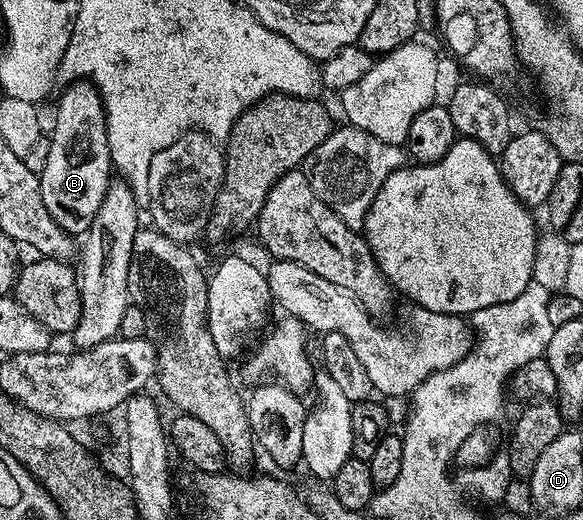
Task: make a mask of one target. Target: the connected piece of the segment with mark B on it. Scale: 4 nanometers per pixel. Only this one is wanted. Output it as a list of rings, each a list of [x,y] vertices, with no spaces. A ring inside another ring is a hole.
[[[73,82],[63,91],[56,104],[56,125],[50,134],[49,161],[39,174],[40,189],[42,202],[46,202],[46,210],[50,210],[50,218],[54,218],[62,230],[84,234],[94,222],[109,184],[113,183],[114,157],[108,145],[100,91],[90,82]]]

